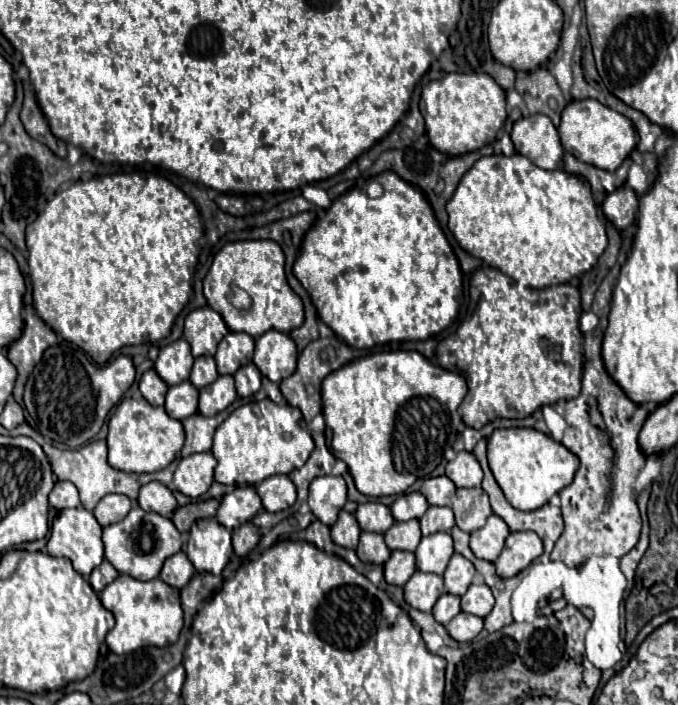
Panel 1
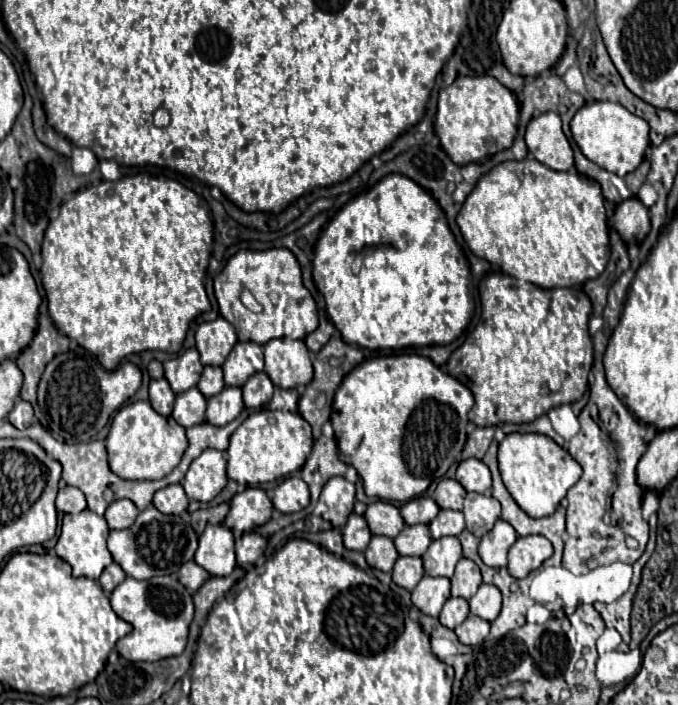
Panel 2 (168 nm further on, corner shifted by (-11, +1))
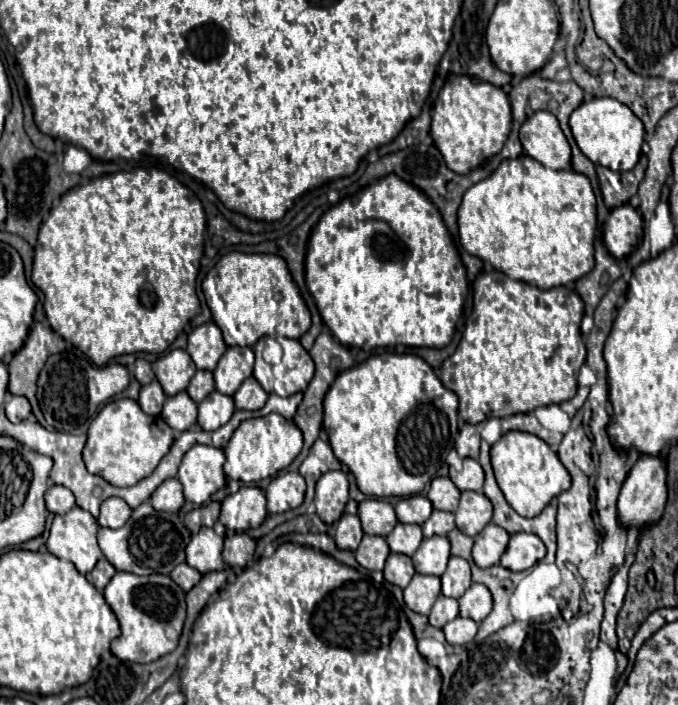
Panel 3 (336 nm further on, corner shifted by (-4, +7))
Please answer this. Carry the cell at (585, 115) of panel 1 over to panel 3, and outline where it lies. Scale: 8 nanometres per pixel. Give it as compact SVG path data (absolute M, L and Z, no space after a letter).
M612 97L590 99L576 107L570 115L570 129L580 151L596 165L608 167L612 171L630 171L640 159L644 143L644 125L624 103Z

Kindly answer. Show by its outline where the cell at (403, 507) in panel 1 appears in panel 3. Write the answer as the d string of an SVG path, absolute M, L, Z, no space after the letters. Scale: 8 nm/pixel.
M412 495L412 497L404 497L398 501L396 505L396 515L400 523L416 523L422 525L430 513L432 513L432 503L428 501L428 497L424 495Z

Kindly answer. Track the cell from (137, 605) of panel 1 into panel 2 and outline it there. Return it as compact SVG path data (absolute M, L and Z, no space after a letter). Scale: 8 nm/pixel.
M169 575L163 577L153 577L149 581L137 581L133 577L127 577L119 587L115 587L113 595L111 595L111 607L113 611L127 623L131 623L131 633L125 635L123 639L119 639L117 643L117 651L123 659L127 661L159 661L159 659L167 659L167 657L175 657L181 655L187 643L187 633L189 633L189 625L193 621L193 599L191 593L175 579Z

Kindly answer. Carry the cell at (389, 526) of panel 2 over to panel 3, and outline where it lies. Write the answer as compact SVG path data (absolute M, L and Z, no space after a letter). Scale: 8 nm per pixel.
M366 499L358 505L358 517L362 521L362 529L368 535L386 537L398 523L394 507L388 501Z

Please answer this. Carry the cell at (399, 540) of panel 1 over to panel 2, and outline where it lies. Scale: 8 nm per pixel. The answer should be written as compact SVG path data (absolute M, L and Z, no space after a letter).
M407 525L395 539L393 539L399 555L409 555L409 557L421 557L429 543L429 531L427 525Z

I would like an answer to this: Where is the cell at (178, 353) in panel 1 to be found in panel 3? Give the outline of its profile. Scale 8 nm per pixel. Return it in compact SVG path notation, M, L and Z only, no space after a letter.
M174 349L156 359L152 363L152 371L160 381L164 393L170 397L188 387L192 375L196 373L196 365L192 365L192 359L184 349Z

